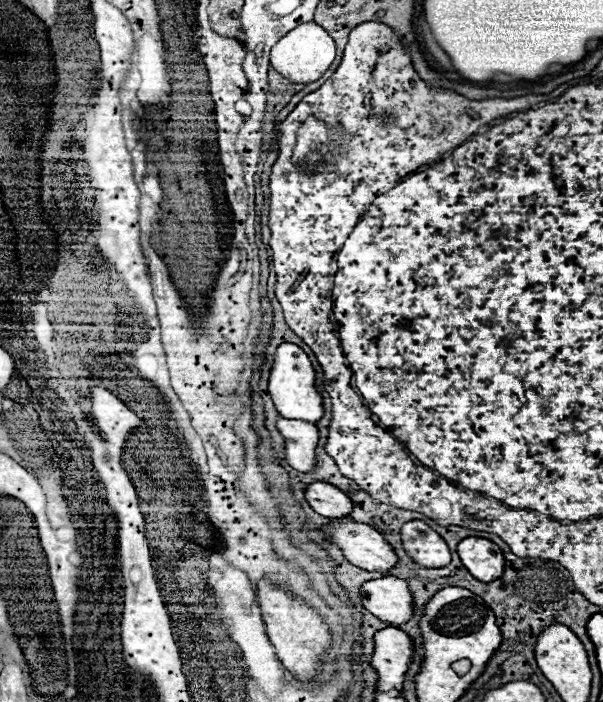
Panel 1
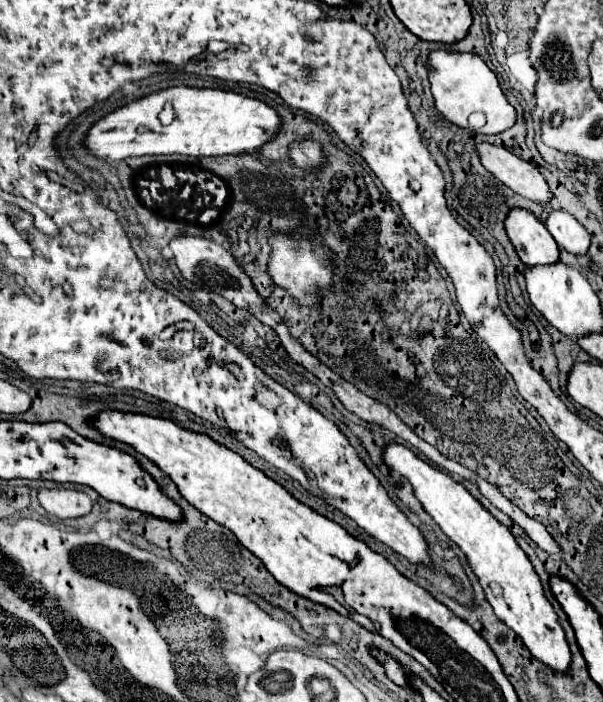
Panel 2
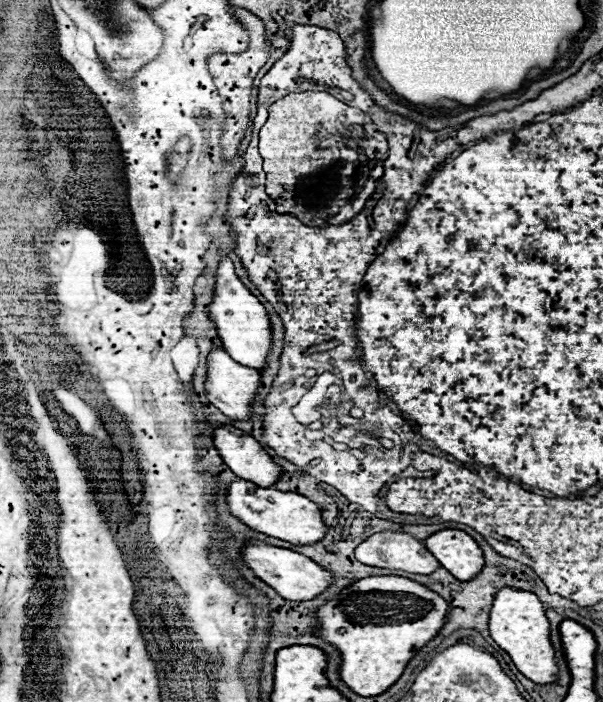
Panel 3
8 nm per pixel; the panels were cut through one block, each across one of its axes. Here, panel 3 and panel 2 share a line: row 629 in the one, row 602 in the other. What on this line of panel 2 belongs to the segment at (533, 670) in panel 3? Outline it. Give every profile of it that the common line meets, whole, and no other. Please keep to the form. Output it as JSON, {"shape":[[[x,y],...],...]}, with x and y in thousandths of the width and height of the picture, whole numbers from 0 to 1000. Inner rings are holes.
{"shape":[[[657,630],[640,632],[633,638],[633,655],[650,672],[673,678],[687,695],[687,707],[697,712],[710,735],[773,789],[773,798],[783,815],[793,821],[796,835],[803,838],[823,877],[866,909],[869,920],[882,929],[886,937],[899,940],[919,954],[939,957],[939,949],[945,949],[945,923],[935,897],[925,889],[925,877],[915,860],[902,849],[902,838],[892,818],[886,815],[886,806],[859,778],[849,758],[833,749],[766,689],[753,687],[740,672],[730,672],[687,650],[687,644],[673,635]]]}

